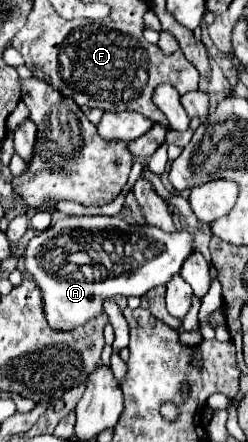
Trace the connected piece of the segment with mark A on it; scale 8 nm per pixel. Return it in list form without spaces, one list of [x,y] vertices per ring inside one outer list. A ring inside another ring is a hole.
[[[85,215],[85,217],[61,217],[57,219],[49,229],[35,235],[21,259],[25,265],[25,271],[33,277],[37,287],[41,289],[43,299],[43,313],[47,317],[47,323],[55,331],[71,331],[73,327],[85,325],[93,317],[103,313],[103,301],[111,299],[115,295],[145,295],[153,287],[165,285],[183,265],[183,261],[189,257],[189,253],[195,249],[193,239],[185,231],[167,233],[155,225],[127,225],[125,229],[117,227],[117,217],[107,215]]]

